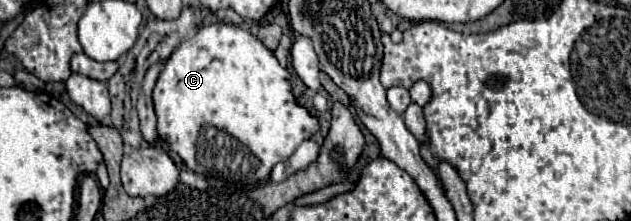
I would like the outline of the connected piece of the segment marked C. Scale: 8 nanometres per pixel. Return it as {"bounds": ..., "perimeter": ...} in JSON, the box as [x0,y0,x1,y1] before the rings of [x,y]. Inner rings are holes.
{"bounds":[153,23,321,185],"perimeter":[[[211,23],[201,27],[191,39],[185,39],[171,53],[153,89],[159,137],[169,141],[169,147],[197,175],[233,183],[239,181],[243,185],[269,181],[273,165],[287,161],[301,141],[309,139],[321,129],[319,117],[311,115],[307,107],[297,103],[287,77],[289,71],[279,65],[273,51],[269,51],[249,31],[227,23]]]}

